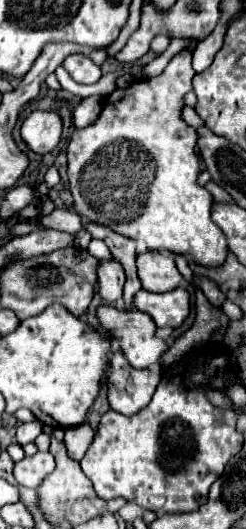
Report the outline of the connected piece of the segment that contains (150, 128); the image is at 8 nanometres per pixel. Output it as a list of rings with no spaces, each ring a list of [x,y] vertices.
[[[176,54],[166,70],[150,80],[132,82],[124,90],[108,96],[98,120],[72,134],[68,146],[68,188],[74,198],[74,212],[86,216],[90,222],[116,228],[118,234],[146,242],[148,250],[166,250],[170,254],[192,256],[196,264],[218,268],[226,262],[228,246],[222,230],[212,222],[212,194],[198,184],[200,156],[196,148],[196,128],[188,126],[182,118],[184,96],[192,90],[192,64],[190,54]]]

